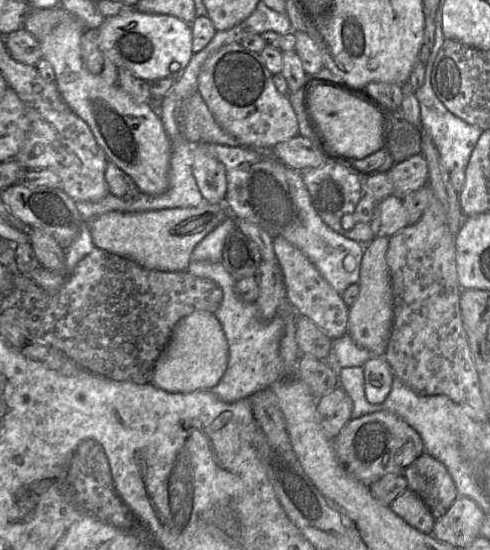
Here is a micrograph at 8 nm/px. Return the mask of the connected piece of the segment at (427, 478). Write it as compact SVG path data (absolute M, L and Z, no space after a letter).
M426 453L407 467L403 476L407 480L408 489L426 503L436 520L447 513L459 496L444 464Z

